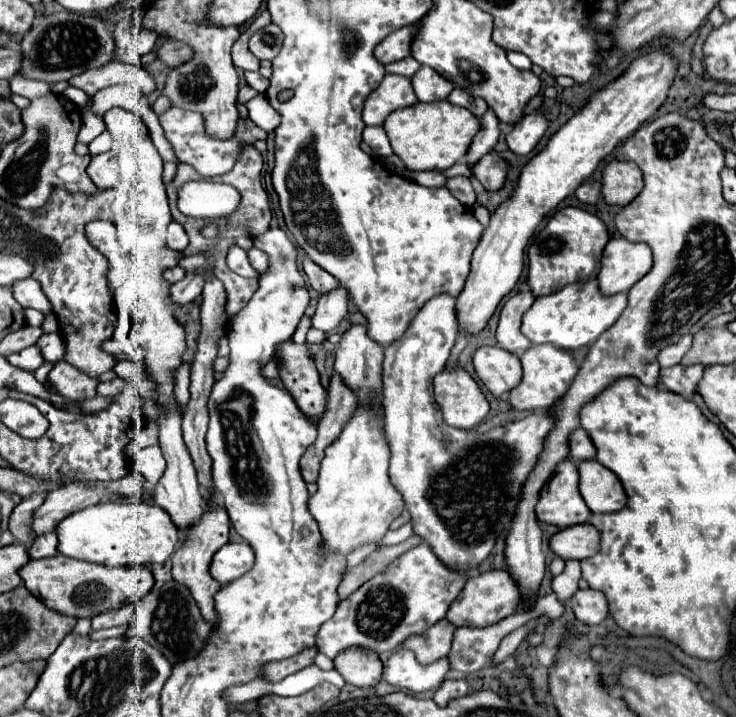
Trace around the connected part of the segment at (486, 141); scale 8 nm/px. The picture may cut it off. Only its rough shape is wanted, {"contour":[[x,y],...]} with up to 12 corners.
{"contour":[[492,110],[480,118],[464,164],[476,164],[500,136]]}

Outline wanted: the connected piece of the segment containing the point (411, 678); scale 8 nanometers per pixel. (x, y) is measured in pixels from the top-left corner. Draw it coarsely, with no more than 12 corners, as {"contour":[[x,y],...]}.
{"contour":[[402,648],[390,656],[384,680],[400,690],[438,688],[448,656],[424,666]]}

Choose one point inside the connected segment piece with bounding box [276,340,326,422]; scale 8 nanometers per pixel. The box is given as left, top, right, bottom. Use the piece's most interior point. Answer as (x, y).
(297, 370)

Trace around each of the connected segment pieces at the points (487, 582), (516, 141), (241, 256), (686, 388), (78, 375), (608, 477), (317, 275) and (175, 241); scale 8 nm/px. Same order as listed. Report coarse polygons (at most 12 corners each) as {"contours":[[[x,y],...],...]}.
{"contours":[[[504,570],[472,576],[446,618],[492,626],[518,610],[520,590]],[[536,112],[506,134],[510,152],[530,154],[548,128]],[[236,244],[229,249],[226,264],[244,278],[260,274],[248,262],[246,251]],[[706,364],[660,368],[670,392],[692,400]],[[66,360],[54,364],[48,380],[62,396],[96,396],[98,380]],[[598,460],[578,464],[580,492],[594,514],[626,504],[618,476]],[[312,260],[302,262],[308,284],[320,294],[338,286],[338,280]],[[172,222],[172,248],[184,252],[188,236],[178,222]]]}

